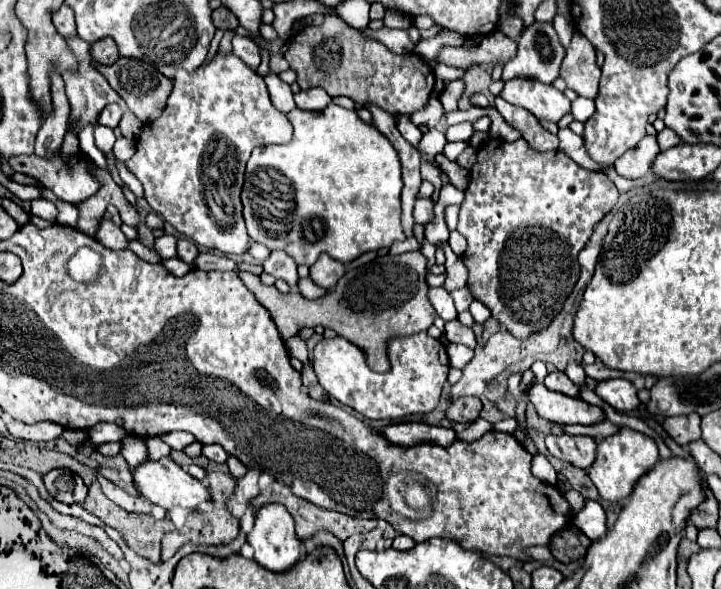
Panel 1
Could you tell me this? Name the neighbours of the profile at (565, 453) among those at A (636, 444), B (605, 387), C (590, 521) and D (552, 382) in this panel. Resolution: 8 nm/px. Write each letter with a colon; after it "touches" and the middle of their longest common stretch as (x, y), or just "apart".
A: touches (595, 457)
B: apart
C: apart
D: apart

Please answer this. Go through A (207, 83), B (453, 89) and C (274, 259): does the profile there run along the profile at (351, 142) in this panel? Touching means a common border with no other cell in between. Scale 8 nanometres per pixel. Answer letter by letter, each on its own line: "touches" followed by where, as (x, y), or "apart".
A: touches (245, 169)
B: apart
C: touches (286, 253)

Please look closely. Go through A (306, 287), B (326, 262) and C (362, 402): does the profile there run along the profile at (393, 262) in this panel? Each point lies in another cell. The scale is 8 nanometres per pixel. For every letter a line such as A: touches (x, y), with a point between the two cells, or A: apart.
A: touches (311, 298)
B: touches (338, 280)
C: touches (385, 349)

